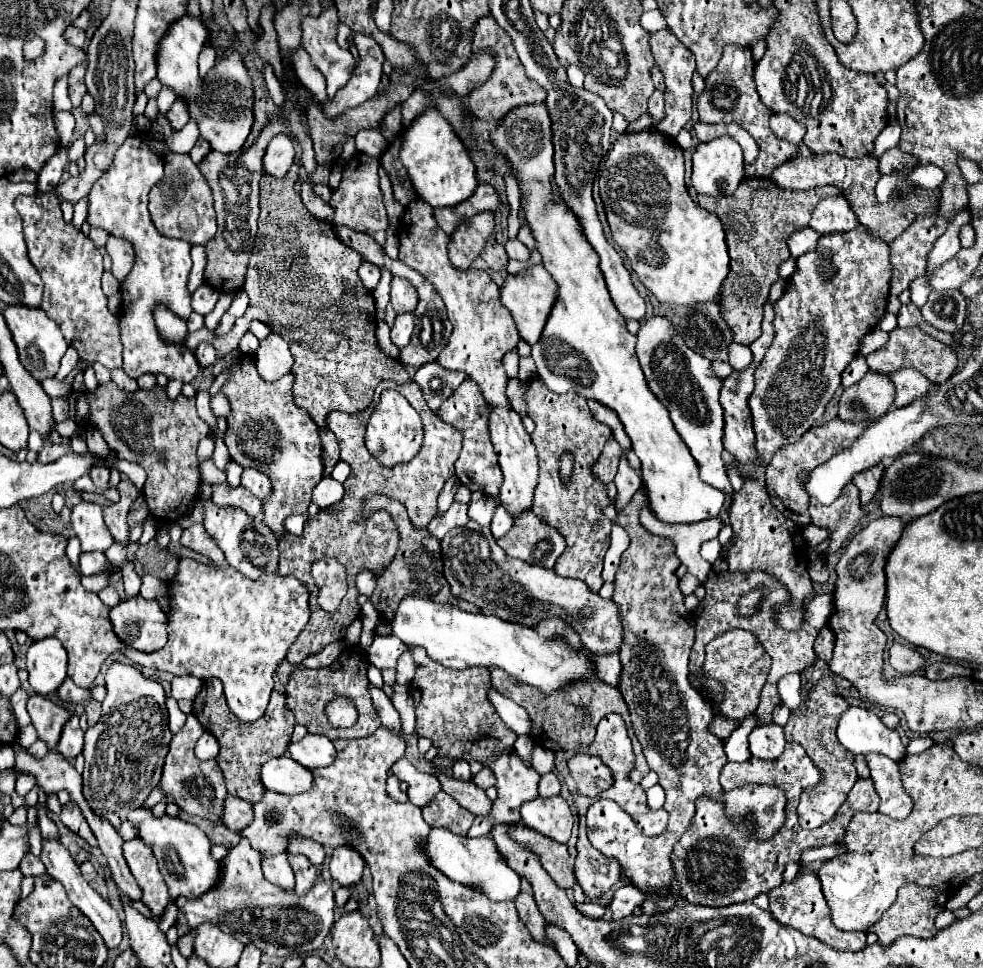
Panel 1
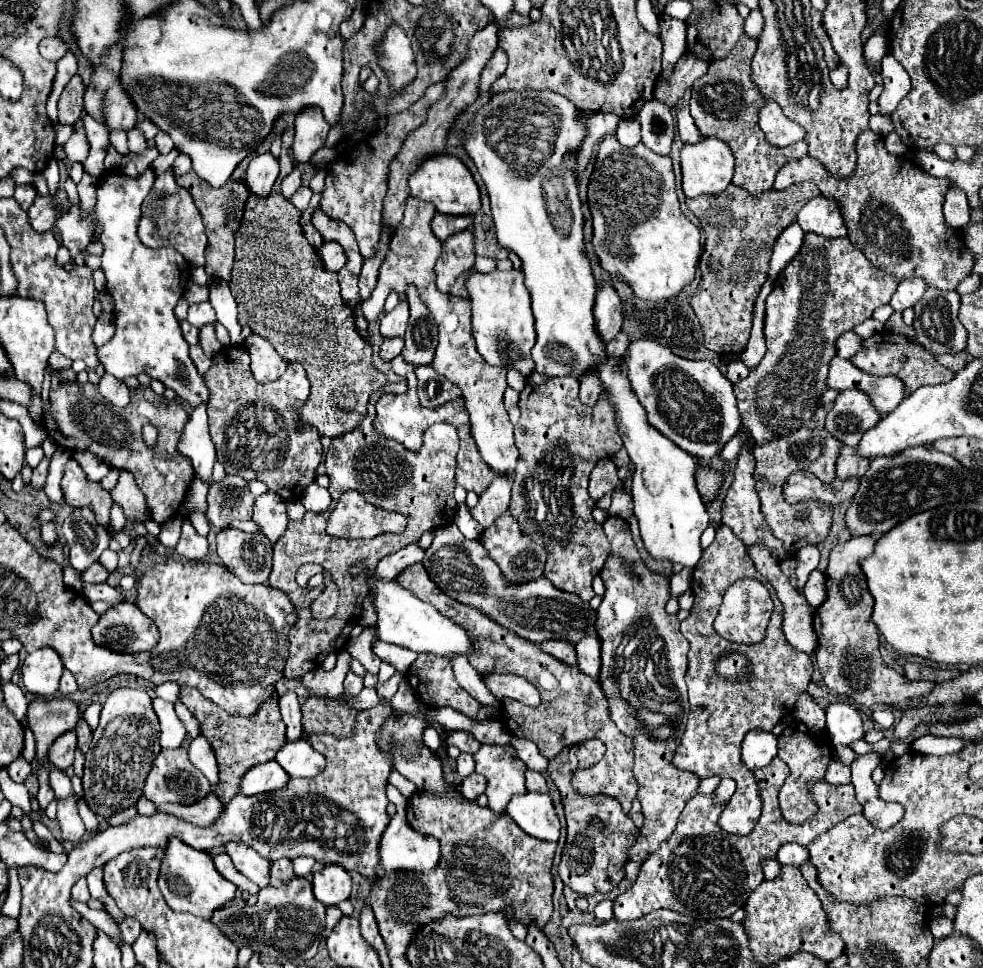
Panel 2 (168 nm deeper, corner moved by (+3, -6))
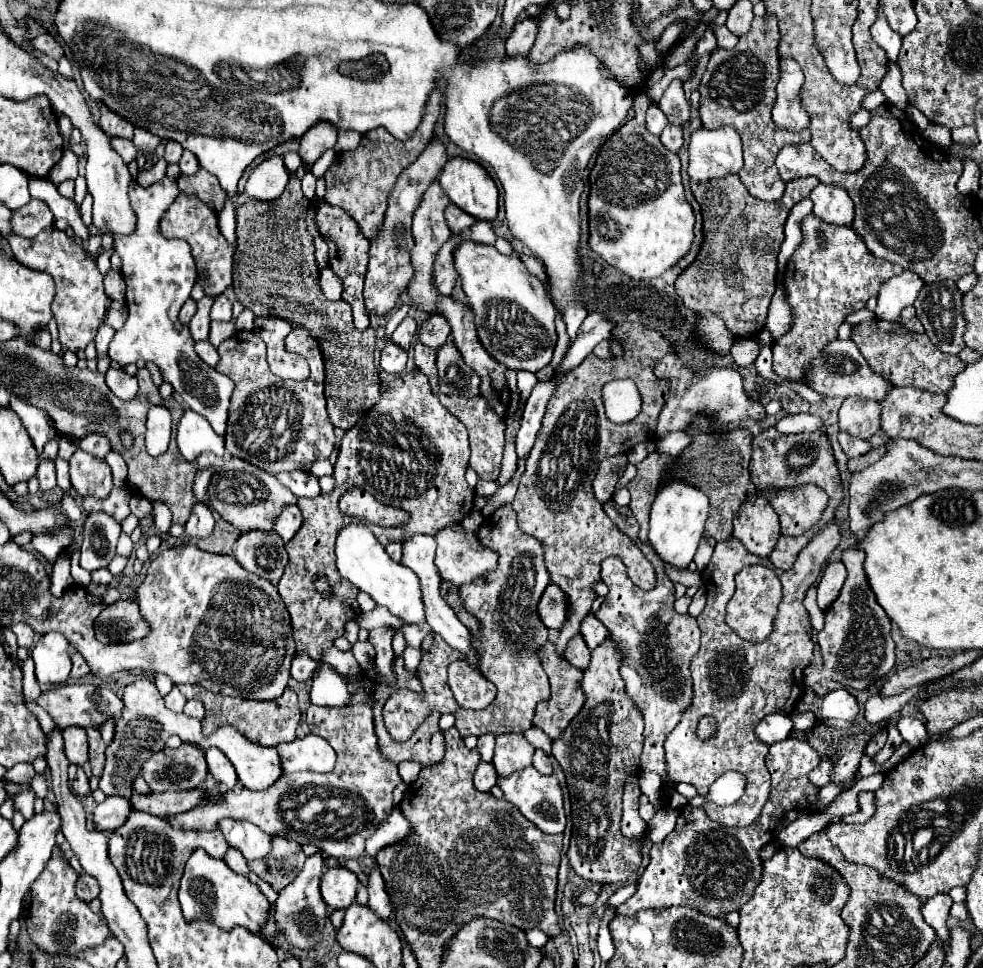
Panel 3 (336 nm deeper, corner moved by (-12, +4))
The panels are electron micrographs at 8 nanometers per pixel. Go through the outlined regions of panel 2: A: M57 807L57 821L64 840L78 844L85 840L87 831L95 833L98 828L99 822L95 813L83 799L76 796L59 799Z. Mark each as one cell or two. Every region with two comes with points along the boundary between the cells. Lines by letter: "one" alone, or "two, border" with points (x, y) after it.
A: two, border (77, 798), (76, 808), (80, 820), (87, 830)

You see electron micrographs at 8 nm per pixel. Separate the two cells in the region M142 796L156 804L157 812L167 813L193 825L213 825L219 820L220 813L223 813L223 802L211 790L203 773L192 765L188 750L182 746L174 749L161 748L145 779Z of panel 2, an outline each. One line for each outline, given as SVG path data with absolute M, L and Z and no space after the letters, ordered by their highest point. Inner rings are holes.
M179 746L174 749L161 748L158 752L142 787L142 796L154 804L191 805L195 801L203 800L211 791L207 778L192 765L188 750Z
M211 791L203 800L195 801L195 804L156 804L155 808L157 812L167 813L193 825L208 826L219 820L220 813L223 813L223 802L217 793Z

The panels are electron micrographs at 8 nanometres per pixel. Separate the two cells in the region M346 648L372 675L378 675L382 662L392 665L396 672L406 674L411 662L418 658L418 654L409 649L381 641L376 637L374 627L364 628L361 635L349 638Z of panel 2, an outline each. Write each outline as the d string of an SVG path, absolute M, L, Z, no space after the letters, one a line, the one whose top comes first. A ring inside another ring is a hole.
M374 627L364 628L361 635L349 638L346 648L351 653L352 658L361 663L364 670L372 675L378 675L380 657L372 651L372 644L376 638L376 630Z
M379 637L375 638L372 644L372 651L380 657L382 662L388 663L400 674L406 674L411 662L418 658L415 652L401 648L397 645L388 644L381 641Z

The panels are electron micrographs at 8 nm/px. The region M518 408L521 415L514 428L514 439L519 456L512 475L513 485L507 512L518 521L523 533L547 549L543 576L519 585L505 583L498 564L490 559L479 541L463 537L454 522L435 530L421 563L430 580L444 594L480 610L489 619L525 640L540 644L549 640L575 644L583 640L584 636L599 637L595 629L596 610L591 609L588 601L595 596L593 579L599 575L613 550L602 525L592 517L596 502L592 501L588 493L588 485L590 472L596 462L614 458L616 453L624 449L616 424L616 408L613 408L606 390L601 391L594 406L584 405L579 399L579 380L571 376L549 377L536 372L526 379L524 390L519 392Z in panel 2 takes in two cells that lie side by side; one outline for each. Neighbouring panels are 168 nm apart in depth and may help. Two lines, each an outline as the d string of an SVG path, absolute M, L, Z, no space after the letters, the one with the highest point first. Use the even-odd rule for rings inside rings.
M532 373L524 390L519 392L518 408L521 411L514 439L518 448L518 463L512 475L510 504L507 512L518 521L520 530L547 549L543 577L565 593L576 594L588 602L594 596L593 579L599 575L605 561L612 556L610 541L604 534L602 525L594 521L592 514L596 502L588 493L589 476L596 462L604 458L614 458L623 450L624 442L616 424L616 408L602 390L594 406L581 403L579 399L579 380L571 376L549 377Z
M454 522L435 530L421 563L430 580L444 594L480 610L489 619L525 640L540 644L549 640L575 644L584 636L599 637L595 629L596 610L591 609L588 602L582 601L576 594L556 589L543 576L519 585L505 583L498 564L490 559L479 541L463 537Z

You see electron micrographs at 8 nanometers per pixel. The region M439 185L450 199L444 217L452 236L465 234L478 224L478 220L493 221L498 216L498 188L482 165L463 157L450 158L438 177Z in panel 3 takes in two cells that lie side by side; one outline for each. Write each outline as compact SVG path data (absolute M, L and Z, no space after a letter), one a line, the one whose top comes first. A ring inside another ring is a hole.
M463 157L450 158L445 163L438 177L439 185L443 192L454 205L463 209L465 213L477 218L477 220L493 221L498 216L498 188L495 181L482 165Z
M453 202L447 204L445 208L444 217L447 220L448 227L452 231L452 236L465 234L478 224L478 220L463 209L454 205Z

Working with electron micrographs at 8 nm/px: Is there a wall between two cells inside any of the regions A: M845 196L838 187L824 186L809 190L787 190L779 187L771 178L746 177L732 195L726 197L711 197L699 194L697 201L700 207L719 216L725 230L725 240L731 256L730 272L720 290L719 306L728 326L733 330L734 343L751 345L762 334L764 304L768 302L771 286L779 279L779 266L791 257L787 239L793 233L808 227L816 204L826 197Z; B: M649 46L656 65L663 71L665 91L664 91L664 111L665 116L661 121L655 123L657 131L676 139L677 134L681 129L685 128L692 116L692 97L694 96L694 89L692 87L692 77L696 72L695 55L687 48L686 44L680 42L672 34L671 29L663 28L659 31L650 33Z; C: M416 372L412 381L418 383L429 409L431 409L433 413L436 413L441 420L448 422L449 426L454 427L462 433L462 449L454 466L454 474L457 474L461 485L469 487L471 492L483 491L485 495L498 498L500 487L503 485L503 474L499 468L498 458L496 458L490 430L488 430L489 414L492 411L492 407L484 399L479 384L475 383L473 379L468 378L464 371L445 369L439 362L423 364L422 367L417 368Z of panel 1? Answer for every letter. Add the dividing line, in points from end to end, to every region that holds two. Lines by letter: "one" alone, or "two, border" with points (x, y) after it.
A: one
B: one
C: two, border (466, 376), (463, 382), (440, 405), (436, 414)

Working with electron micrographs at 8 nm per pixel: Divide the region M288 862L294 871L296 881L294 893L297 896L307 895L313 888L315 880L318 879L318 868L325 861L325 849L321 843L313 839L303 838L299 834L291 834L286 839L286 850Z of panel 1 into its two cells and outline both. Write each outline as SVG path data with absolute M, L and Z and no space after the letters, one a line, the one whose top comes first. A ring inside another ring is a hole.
M291 834L290 838L286 839L286 850L284 853L287 856L303 855L316 868L321 867L325 861L325 855L327 855L321 843L314 842L313 839L303 838L299 834Z
M290 855L288 862L294 871L296 881L294 893L297 896L307 895L313 888L315 880L318 879L318 868L313 866L311 861L307 860L303 855Z

